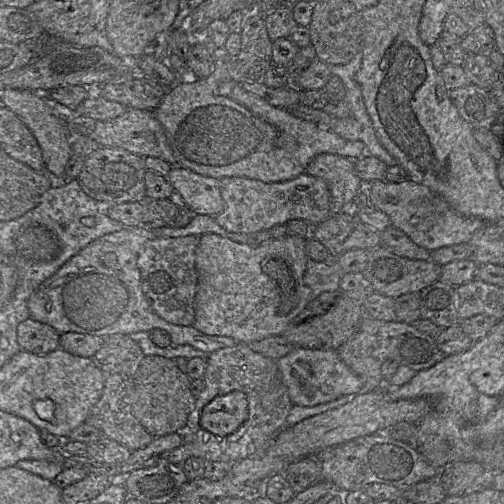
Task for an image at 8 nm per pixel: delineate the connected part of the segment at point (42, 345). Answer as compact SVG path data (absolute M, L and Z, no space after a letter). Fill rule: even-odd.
M28 318L17 327L17 342L21 350L44 355L60 347L60 333L51 326Z

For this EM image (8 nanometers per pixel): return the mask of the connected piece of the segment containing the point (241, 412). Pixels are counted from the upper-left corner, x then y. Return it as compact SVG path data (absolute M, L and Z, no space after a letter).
M241 391L216 396L200 413L201 428L220 436L235 432L248 417L248 399Z

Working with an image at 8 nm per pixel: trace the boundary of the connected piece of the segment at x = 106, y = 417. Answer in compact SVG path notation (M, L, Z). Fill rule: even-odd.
M113 334L105 337L101 348L91 357L103 374L104 388L84 423L99 429L103 437L115 440L130 450L143 448L154 438L131 413L134 377L144 356L140 346L129 335Z

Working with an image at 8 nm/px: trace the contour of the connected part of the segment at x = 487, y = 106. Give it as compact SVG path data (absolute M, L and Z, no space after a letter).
M474 84L449 90L449 96L472 128L489 130L500 111L490 91Z

